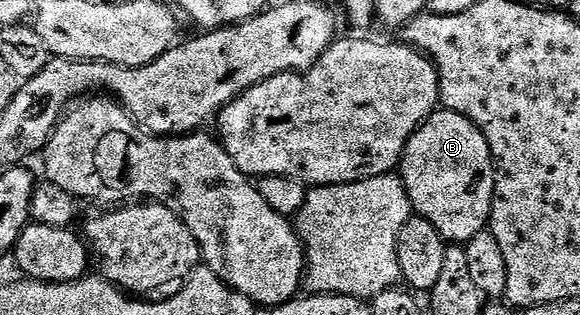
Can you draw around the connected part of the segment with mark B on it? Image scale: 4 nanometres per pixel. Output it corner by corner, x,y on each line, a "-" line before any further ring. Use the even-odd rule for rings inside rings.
438,110
425,121
424,124
418,128
416,134
409,140
408,147
405,148
405,154
403,157
404,163
400,165
399,175
405,182
405,187
409,189
409,199
414,205
419,207
420,215
424,216
426,220
432,222
435,226
435,230
439,230
439,234
447,242
452,242
454,245
461,246
468,242
471,238
475,238
475,234
486,231
487,225
490,223
493,215
493,201
499,191
499,172
495,167
495,153
491,147
491,142
485,133
473,124
465,116
459,115
458,112
450,112
448,110

